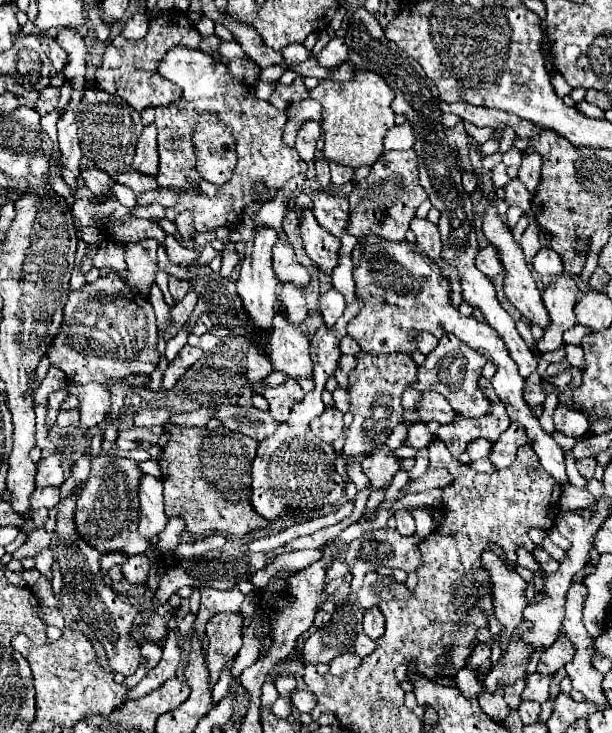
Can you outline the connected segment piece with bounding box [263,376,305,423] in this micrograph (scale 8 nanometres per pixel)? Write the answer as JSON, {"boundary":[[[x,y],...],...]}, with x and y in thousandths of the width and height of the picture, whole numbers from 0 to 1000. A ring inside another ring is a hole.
{"boundary":[[[469,513],[466,521],[448,529],[436,529],[430,542],[438,547],[438,563],[446,566],[449,574],[462,577],[469,572],[469,563],[475,555],[498,540],[498,533],[477,514]]]}

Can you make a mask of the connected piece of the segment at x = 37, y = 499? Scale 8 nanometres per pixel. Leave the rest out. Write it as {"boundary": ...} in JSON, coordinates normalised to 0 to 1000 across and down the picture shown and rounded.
{"boundary":[[[67,664],[57,667],[51,675],[51,692],[64,694],[64,692],[90,692],[96,686],[96,664]]]}

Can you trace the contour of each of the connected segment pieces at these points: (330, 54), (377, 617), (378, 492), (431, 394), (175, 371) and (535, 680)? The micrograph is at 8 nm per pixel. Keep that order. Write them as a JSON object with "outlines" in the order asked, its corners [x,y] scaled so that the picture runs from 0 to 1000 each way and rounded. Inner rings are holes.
{"outlines":[[[[541,53],[538,61],[531,67],[525,67],[525,72],[518,75],[518,83],[528,89],[528,91],[547,91],[560,83],[570,80],[570,67],[564,61],[564,53]]],[[[603,831],[593,839],[593,861],[613,874],[626,866],[626,858],[629,858],[629,847],[626,847],[623,834],[619,831]]],[[[613,667],[613,670],[603,675],[603,683],[600,683],[596,697],[600,697],[600,700],[609,700],[613,692],[619,692],[619,686],[629,681],[629,673],[632,673],[632,667]]],[[[698,533],[691,536],[688,547],[681,550],[678,563],[691,577],[701,574],[717,574],[717,577],[737,577],[743,572],[743,561],[734,555],[734,550],[721,542],[714,533]]],[[[302,471],[296,479],[292,479],[292,484],[276,495],[276,501],[273,501],[273,506],[270,506],[270,514],[266,514],[266,528],[270,531],[279,531],[286,523],[289,523],[289,517],[325,490],[332,484],[332,476],[328,473],[315,473],[315,471]]],[[[871,918],[864,926],[861,926],[861,937],[851,948],[855,956],[894,956],[897,954],[897,932],[900,932],[904,921],[884,921],[884,918]]]]}

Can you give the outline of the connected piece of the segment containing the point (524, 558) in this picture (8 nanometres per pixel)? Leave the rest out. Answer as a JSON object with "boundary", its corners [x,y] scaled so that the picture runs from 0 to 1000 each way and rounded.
{"boundary":[[[851,746],[845,749],[843,769],[850,774],[868,778],[873,783],[879,780],[879,768],[874,764],[873,757]]]}

